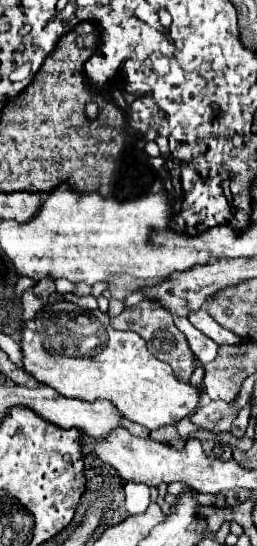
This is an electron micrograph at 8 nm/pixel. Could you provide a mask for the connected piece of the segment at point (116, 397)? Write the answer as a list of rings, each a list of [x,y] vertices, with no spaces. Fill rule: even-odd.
[[[52,304],[50,312],[36,316],[32,340],[22,340],[20,348],[24,370],[38,382],[68,398],[108,400],[124,418],[150,430],[176,424],[184,416],[194,414],[200,400],[200,392],[186,382],[178,382],[172,368],[146,348],[144,338],[136,332],[114,330],[108,314],[100,310],[90,316],[74,304]]]

